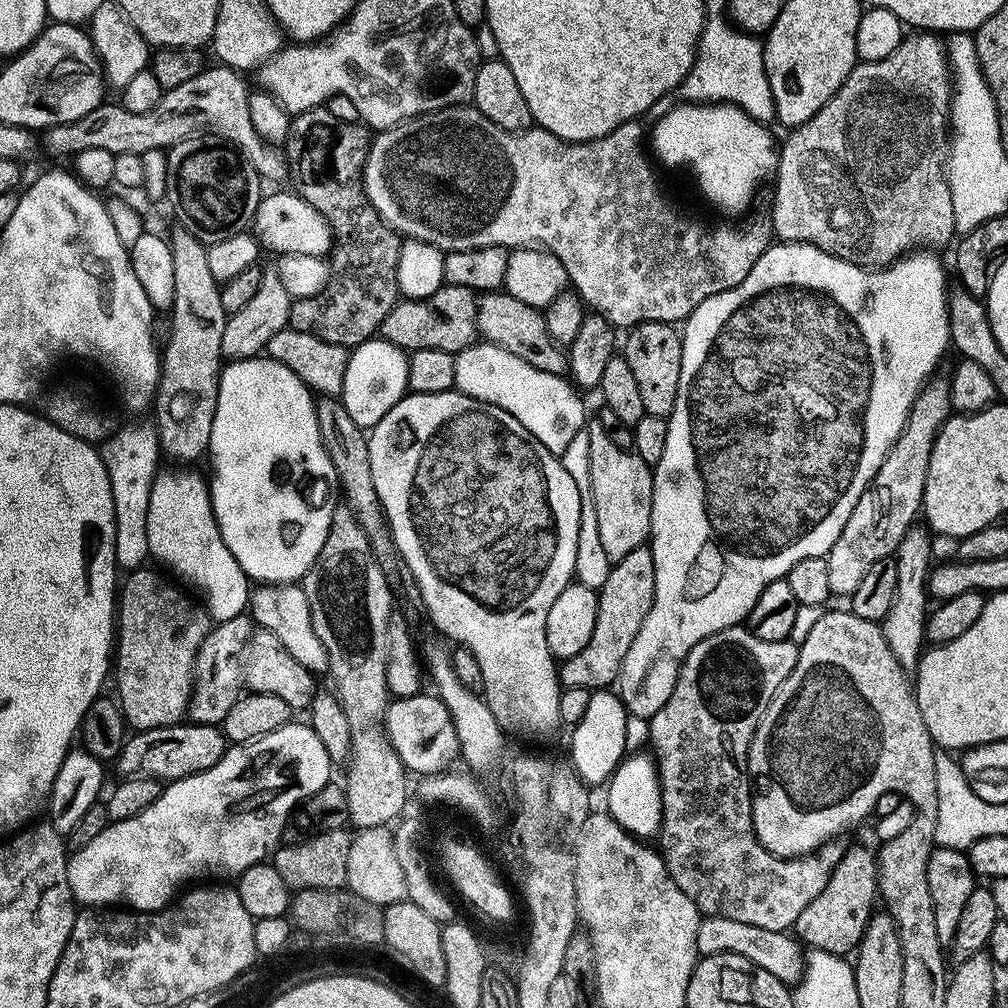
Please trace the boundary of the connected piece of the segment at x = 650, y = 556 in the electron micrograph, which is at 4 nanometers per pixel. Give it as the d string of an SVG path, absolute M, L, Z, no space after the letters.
M645 543L638 546L638 550L630 550L626 558L615 561L598 595L598 622L594 622L590 642L586 642L586 647L578 650L574 658L559 665L558 675L564 688L582 686L604 690L619 681L626 654L630 654L630 646L634 638L638 638L638 630L642 630L642 622L646 622L646 614L650 614L654 602L654 554L651 547Z

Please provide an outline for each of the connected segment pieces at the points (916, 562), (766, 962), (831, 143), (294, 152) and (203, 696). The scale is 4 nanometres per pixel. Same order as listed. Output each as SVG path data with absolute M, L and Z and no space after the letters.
M912 526L905 533L900 545L896 547L894 553L894 559L898 566L896 597L890 606L888 616L882 621L884 644L890 656L890 651L892 651L891 659L902 665L904 671L909 674L915 673L920 657L926 648L926 621L930 604L928 574L934 562L934 559L932 560L931 539L933 540L933 537L927 527Z
M704 916L696 934L696 951L701 957L712 956L715 952L742 954L742 958L750 958L754 966L762 966L762 970L770 970L774 978L789 986L795 985L803 975L804 956L802 952L800 954L801 945L787 931L762 930L762 926L734 922L734 918Z
M927 30L905 35L904 39L900 41L900 45L878 62L865 60L857 63L846 78L846 82L842 82L840 89L832 95L830 102L826 102L826 106L822 106L822 110L818 110L818 114L814 114L814 118L791 129L787 133L788 137L785 138L784 144L782 140L779 145L774 173L776 193L772 196L772 212L770 211L775 239L789 244L813 244L815 248L828 252L834 258L842 258L846 262L857 264L863 268L885 267L899 260L901 256L911 253L913 250L923 249L925 246L932 250L940 250L936 248L942 247L943 244L950 243L949 245L951 245L957 235L954 226L956 207L950 194L946 169L950 155L950 113L952 111L953 87L954 81L950 75L945 41L939 35Z
M326 106L318 108L311 108L305 112L297 112L289 119L288 122L288 139L283 145L282 151L288 161L288 170L290 173L291 183L294 185L295 191L299 193L306 202L310 204L326 220L332 230L332 248L330 251L330 275L328 278L328 285L324 287L324 291L314 294L313 296L307 296L301 300L293 299L290 306L290 318L288 319L288 327L298 330L302 334L314 334L314 338L322 338L322 342L330 342L331 344L337 344L343 348L354 350L360 344L365 344L367 340L373 339L379 333L380 326L386 314L390 314L390 310L395 306L396 301L401 299L400 287L398 286L398 258L400 257L400 245L402 243L401 237L393 231L393 229L385 224L384 219L379 216L372 209L372 205L369 204L367 196L364 194L364 185L362 183L362 175L360 171L365 171L366 159L368 156L368 150L370 147L370 132L363 123L353 122L351 119L345 118L339 120L334 118L334 114L330 114L330 110Z
M247 615L213 623L196 655L196 670L192 673L192 697L187 719L194 724L223 725L226 713L245 691L244 658L254 624Z

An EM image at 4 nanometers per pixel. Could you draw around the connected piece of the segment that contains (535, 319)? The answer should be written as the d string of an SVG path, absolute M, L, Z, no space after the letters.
M497 290L483 293L477 299L476 330L487 343L497 344L502 350L510 350L510 354L522 358L522 362L530 362L530 366L555 376L565 375L565 349L550 338L543 311L534 306L526 306L526 302L518 302L518 298L510 293Z

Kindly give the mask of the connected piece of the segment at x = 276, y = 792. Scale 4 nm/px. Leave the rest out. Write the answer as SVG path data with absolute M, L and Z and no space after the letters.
M290 722L274 733L255 740L252 744L234 744L225 747L222 758L218 762L214 762L214 766L210 766L210 770L187 776L181 780L171 781L161 791L160 797L150 806L143 808L134 818L109 822L102 830L102 834L98 834L98 838L94 838L94 842L90 842L90 846L77 848L71 853L68 861L68 881L70 882L73 900L84 906L123 906L125 909L138 912L158 912L161 908L168 907L170 901L177 895L176 888L181 887L180 889L183 889L185 887L183 884L187 880L196 880L192 882L203 881L200 879L207 872L233 872L233 874L239 874L246 871L250 866L267 861L273 849L281 843L282 837L280 835L284 832L284 823L287 822L292 808L298 802L300 804L305 803L315 792L322 790L332 780L330 774L334 764L326 752L326 746L322 746L322 738L318 738L318 734L311 726L304 725L303 728L302 725L296 723Z

